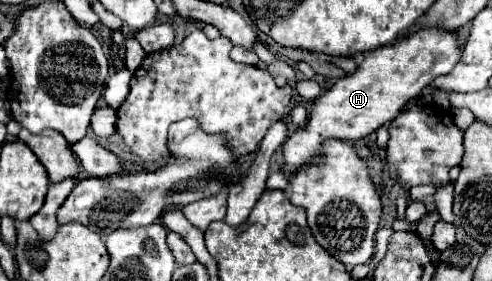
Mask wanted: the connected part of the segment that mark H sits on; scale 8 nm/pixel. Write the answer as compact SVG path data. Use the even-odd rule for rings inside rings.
M422 29L398 39L390 47L380 47L366 53L364 61L352 75L338 79L314 101L312 115L306 125L288 135L282 147L284 177L290 181L302 167L314 163L322 153L324 141L358 141L390 123L402 111L402 107L418 97L436 77L450 73L450 69L454 69L458 63L460 53L458 37L442 29Z

